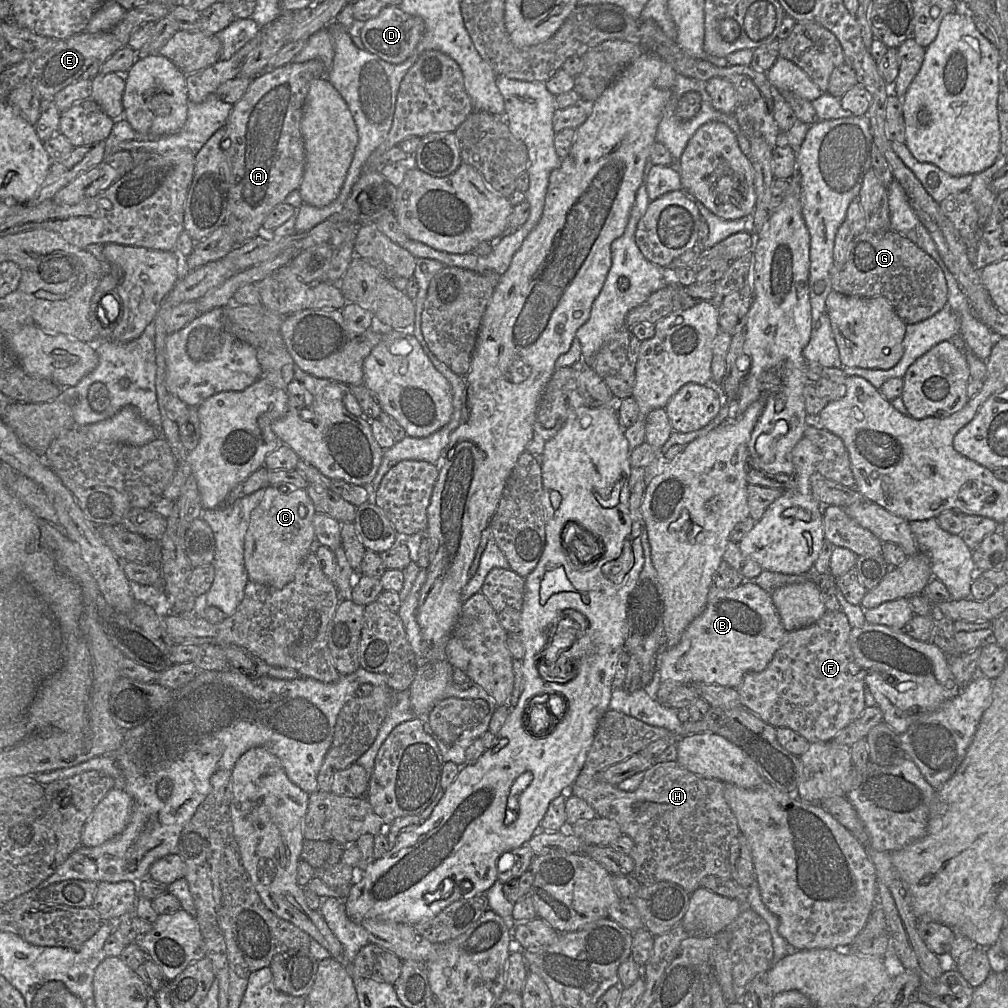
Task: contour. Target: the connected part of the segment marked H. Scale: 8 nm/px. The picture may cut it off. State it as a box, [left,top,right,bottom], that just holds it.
[568,761,740,894]

